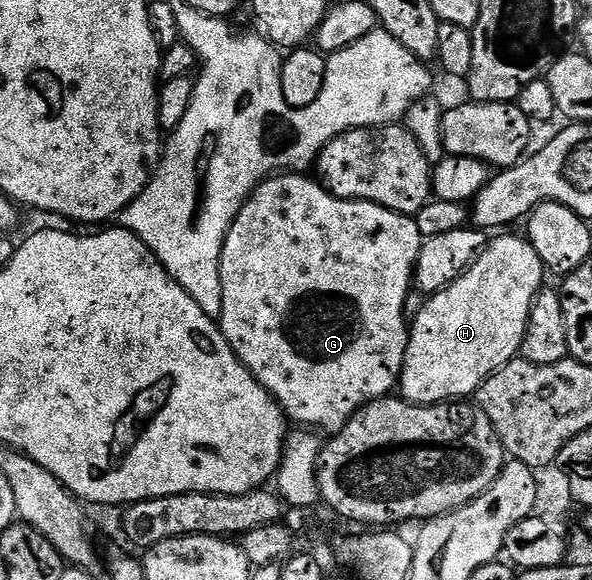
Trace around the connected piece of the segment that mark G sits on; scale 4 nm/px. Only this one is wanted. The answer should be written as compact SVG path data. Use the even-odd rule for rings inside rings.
M278 173L263 179L249 199L242 204L240 213L232 221L232 229L228 229L220 261L220 281L224 293L220 320L222 336L232 345L236 357L250 370L252 377L256 377L262 388L281 405L287 420L294 422L295 419L298 422L295 424L337 433L367 403L387 398L393 392L390 390L399 386L402 362L410 340L406 298L409 297L410 291L412 292L414 266L420 257L423 242L415 216L401 215L363 199L341 199L333 195L327 187L323 187L317 178L306 173Z

